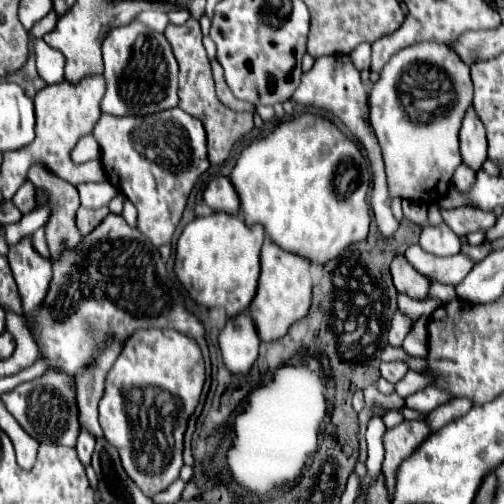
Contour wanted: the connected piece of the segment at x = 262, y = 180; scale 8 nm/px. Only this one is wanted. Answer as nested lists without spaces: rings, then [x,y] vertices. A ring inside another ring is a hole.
[[[302,114],[290,122],[284,122],[270,136],[252,142],[240,154],[230,174],[230,182],[240,198],[242,220],[248,226],[264,226],[266,236],[274,244],[320,266],[338,256],[342,248],[348,248],[358,240],[366,240],[370,224],[370,210],[366,202],[370,178],[372,174],[368,160],[362,156],[358,146],[334,124],[312,114]]]

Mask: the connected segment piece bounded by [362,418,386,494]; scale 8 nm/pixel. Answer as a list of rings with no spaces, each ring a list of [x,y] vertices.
[[[372,418],[368,422],[368,428],[366,428],[366,444],[368,444],[368,460],[366,460],[366,466],[368,466],[368,474],[362,478],[362,494],[366,492],[370,480],[376,478],[376,474],[380,472],[380,466],[382,466],[382,436],[384,436],[386,428],[382,424],[382,418]]]

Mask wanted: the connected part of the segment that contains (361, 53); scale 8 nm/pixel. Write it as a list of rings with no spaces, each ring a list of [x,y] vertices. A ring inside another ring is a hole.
[[[360,44],[350,52],[350,60],[352,64],[356,64],[358,70],[366,70],[370,66],[370,46],[368,44]]]

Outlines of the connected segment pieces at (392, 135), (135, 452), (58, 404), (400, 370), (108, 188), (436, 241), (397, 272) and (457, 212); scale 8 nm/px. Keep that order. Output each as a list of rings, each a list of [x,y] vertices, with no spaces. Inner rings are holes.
[[[422,42],[390,58],[368,98],[372,128],[386,164],[390,196],[432,198],[424,202],[444,196],[460,162],[458,132],[466,108],[472,106],[472,94],[470,68],[450,46]]]
[[[138,330],[134,332],[126,346],[122,348],[118,360],[106,378],[106,390],[100,402],[100,424],[104,430],[104,438],[114,444],[120,454],[122,466],[130,480],[148,496],[156,496],[166,490],[182,468],[182,438],[188,424],[190,414],[194,412],[200,392],[204,386],[204,360],[198,344],[176,332],[176,330]]]
[[[48,370],[44,376],[16,386],[12,392],[2,396],[2,402],[14,414],[18,424],[38,442],[76,446],[78,438],[78,406],[76,406],[76,384],[74,376]]]
[[[382,362],[382,364],[380,364],[380,372],[382,372],[382,376],[384,376],[388,382],[396,384],[396,382],[400,382],[400,380],[404,378],[404,374],[408,372],[408,364],[404,364],[404,362]]]
[[[84,182],[78,184],[78,192],[80,192],[80,204],[92,210],[108,206],[108,202],[116,196],[116,188],[110,182]]]
[[[424,226],[420,234],[420,246],[436,256],[452,256],[460,252],[460,238],[446,226]]]
[[[396,256],[390,264],[390,272],[392,272],[392,278],[394,278],[394,286],[396,290],[408,294],[410,298],[414,300],[422,300],[426,298],[428,294],[428,288],[430,288],[430,282],[426,276],[418,274],[404,256]]]
[[[468,206],[442,210],[442,218],[450,228],[456,228],[458,236],[470,232],[484,232],[486,228],[492,228],[496,224],[496,216],[492,212],[478,212],[476,208]]]

